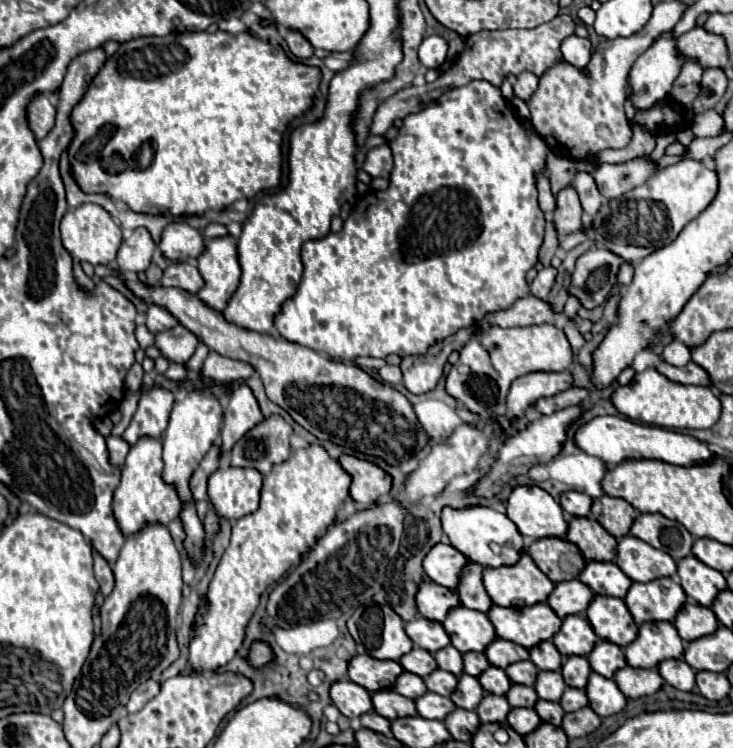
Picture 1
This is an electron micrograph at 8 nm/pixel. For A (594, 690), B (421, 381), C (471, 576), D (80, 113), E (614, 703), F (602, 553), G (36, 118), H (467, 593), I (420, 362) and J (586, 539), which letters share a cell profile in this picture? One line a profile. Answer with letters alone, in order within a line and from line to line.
A E
B I
C H
D
F J
G

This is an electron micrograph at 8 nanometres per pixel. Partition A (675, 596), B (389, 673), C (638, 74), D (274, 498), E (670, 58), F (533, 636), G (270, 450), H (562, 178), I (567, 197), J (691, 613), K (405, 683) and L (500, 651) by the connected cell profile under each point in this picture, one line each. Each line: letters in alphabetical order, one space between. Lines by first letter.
A
B
C E
D
F
G
H
I
J
K
L

